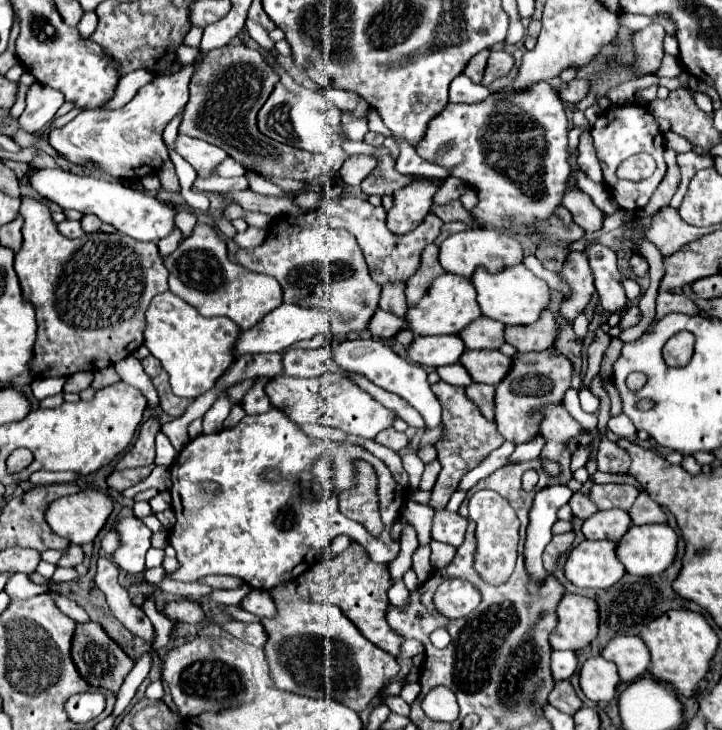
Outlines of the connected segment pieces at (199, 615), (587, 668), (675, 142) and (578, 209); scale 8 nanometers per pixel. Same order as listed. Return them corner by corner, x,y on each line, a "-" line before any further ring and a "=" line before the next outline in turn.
180,600
180,602
170,602
164,608
166,616
178,622
186,622
186,624
202,624
204,622
204,612
202,606
190,600
=
596,656
596,658
588,658
582,664
580,686
590,700
610,702
616,696
618,684
620,684
620,676
614,662
608,662
602,656
=
672,131
666,132
664,137
666,148
674,150
677,154
690,152
692,150
692,144
690,142
=
566,182
562,206
566,206
570,210
570,214
574,216
574,222
580,228
584,228
584,232
602,230
602,220
604,220
602,210
594,206
594,202
588,194
584,194
580,188
574,188
570,182

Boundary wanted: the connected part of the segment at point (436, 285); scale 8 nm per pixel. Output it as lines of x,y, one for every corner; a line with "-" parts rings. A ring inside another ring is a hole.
442,274
438,276
432,286
426,290
424,298
406,312
406,320
410,324
410,330
414,334
436,334
436,332
456,332
460,334
460,330
464,330
470,322
474,322
476,318
480,318
482,312
478,308
476,302
476,290
472,286
470,280
456,276
456,274

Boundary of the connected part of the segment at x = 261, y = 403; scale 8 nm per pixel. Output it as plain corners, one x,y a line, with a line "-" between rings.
266,377
256,378
254,386
244,396
241,405
247,415
265,413
273,407
264,391
267,382

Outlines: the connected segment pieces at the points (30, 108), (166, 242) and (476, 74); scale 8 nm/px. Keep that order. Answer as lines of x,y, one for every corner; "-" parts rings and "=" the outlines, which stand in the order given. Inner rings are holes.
34,82
26,92
26,110
18,118
20,128
24,128
30,134
44,130
48,122
52,122
56,110
62,104
64,104
64,96
58,90
=
174,230
170,236
166,236
162,242
158,242
158,250
160,250
160,256
168,256
168,254
172,254
176,248
178,248
178,244
180,244
180,238
182,238
182,234
180,234
180,230
=
482,50
480,54
476,54
476,56
468,62
468,66
466,66
466,70
464,70
464,74
466,74
474,84
480,84
480,82
482,82
482,74
484,74
484,68
486,68
488,54
490,54
490,50

